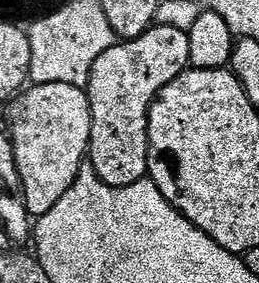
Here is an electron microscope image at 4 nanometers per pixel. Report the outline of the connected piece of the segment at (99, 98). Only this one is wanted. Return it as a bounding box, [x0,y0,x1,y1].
[87,23,190,188]

